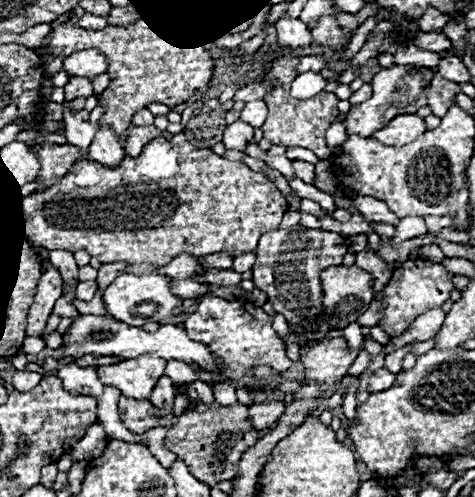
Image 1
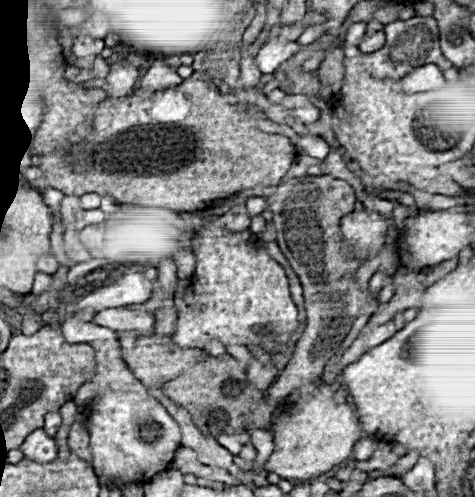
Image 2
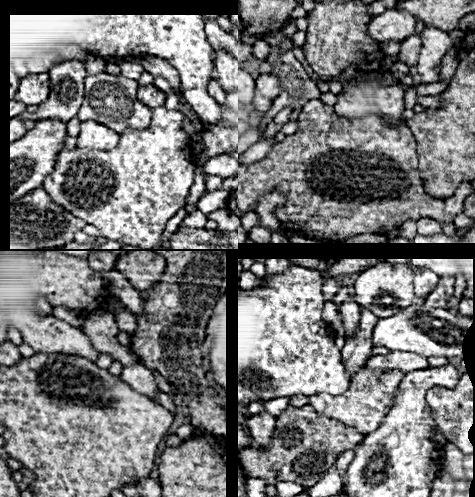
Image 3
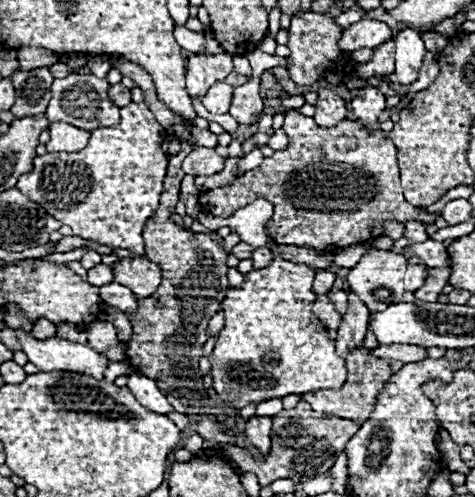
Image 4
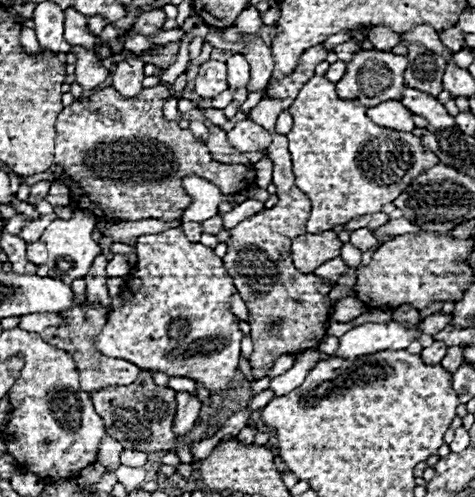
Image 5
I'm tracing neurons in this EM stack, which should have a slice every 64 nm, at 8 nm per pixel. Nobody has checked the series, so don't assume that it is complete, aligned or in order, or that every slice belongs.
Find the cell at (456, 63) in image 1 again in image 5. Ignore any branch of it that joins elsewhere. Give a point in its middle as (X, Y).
(457, 81)

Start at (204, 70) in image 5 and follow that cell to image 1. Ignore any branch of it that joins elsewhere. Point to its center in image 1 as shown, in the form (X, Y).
(236, 136)

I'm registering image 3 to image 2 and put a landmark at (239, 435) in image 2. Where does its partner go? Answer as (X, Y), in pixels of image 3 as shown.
(282, 482)

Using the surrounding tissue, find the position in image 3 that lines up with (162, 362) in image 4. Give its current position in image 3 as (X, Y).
(159, 353)

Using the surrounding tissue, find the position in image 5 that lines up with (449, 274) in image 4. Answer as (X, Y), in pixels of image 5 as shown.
(2, 242)

